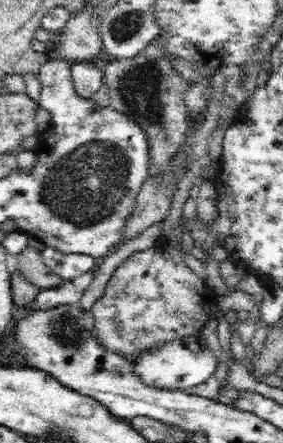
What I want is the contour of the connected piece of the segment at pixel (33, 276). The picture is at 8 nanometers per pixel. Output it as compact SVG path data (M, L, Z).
M24 248L17 255L16 269L19 275L23 275L29 283L39 287L41 290L67 284L65 279L54 274L44 263L38 250L35 248Z

